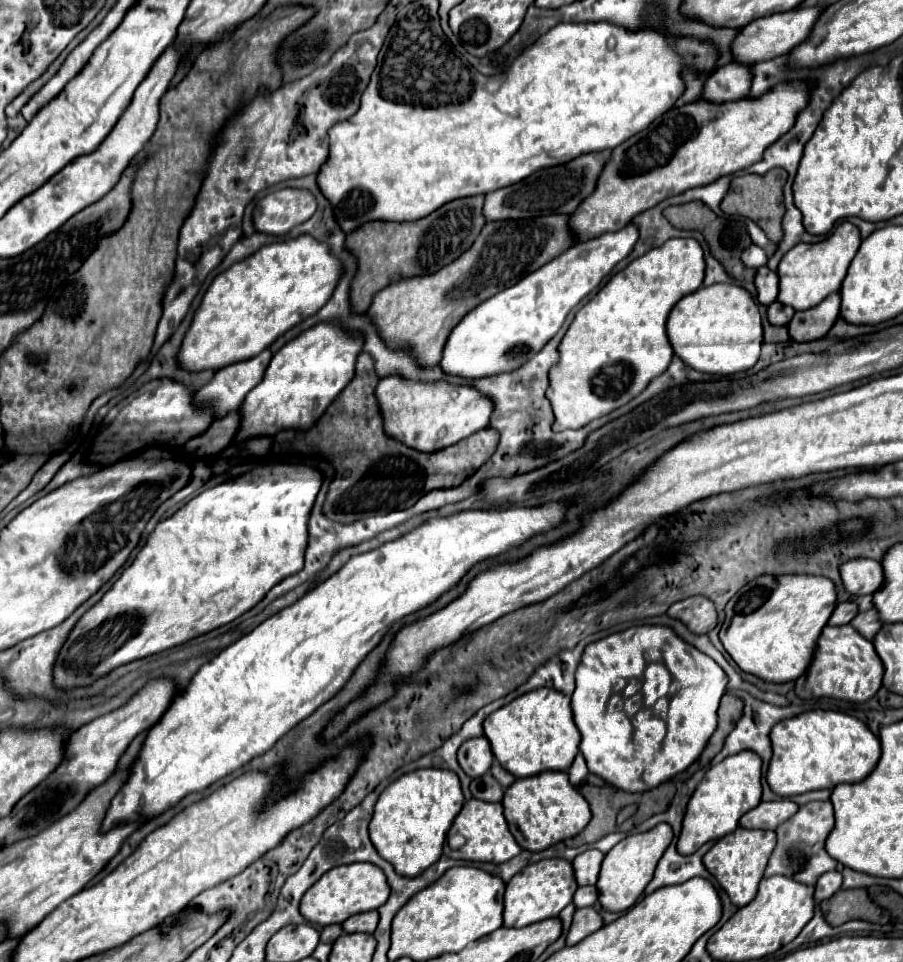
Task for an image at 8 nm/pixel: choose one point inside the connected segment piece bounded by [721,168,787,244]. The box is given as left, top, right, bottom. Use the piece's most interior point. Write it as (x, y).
(760, 198)

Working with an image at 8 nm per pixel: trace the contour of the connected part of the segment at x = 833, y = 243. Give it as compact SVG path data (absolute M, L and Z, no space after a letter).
M843 222L835 228L831 236L817 244L795 244L779 262L777 276L779 276L779 296L777 300L781 304L793 306L795 310L809 310L811 306L817 306L825 296L839 292L841 282L847 274L847 268L857 254L861 244L861 236L857 226L851 222Z

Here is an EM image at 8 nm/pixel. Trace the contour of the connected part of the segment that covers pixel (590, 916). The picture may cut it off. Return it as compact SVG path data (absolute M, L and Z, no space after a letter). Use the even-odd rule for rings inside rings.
M579 908L579 910L575 910L573 924L571 924L571 930L567 934L567 946L573 946L573 944L581 942L583 938L593 934L601 926L603 926L603 920L595 912L595 908Z

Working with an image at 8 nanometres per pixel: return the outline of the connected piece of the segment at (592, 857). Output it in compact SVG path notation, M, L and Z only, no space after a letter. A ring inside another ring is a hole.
M585 850L583 854L573 858L573 872L577 878L579 886L587 886L587 884L595 884L597 876L599 876L599 868L603 862L603 854L599 850Z

